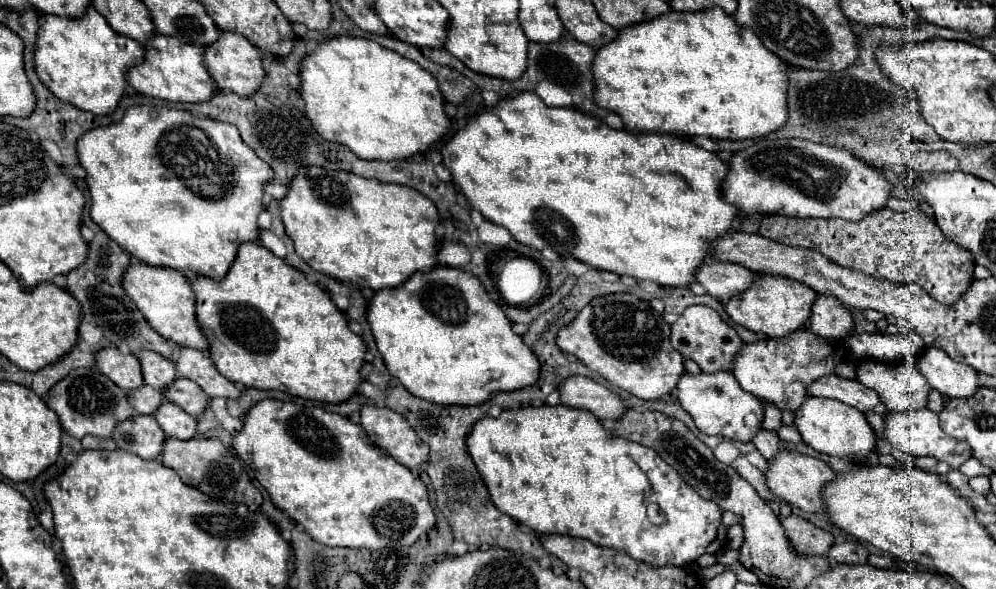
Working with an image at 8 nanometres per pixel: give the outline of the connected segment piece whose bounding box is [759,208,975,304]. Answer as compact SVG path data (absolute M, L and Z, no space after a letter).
M885 208L869 214L861 222L849 222L839 218L801 220L775 214L761 220L759 234L777 242L791 240L791 244L787 246L817 250L839 266L861 270L873 278L887 278L901 284L919 284L929 294L933 294L933 298L939 298L939 302L945 304L955 302L955 298L959 298L973 280L973 256L955 242L949 242L949 238L945 238L941 230L937 230L935 220L929 218L925 212L913 214L893 212Z

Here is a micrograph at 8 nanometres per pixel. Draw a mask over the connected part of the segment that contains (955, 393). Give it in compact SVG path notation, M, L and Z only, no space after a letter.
M927 348L915 360L927 382L947 398L971 398L979 390L977 370L945 356L941 350Z

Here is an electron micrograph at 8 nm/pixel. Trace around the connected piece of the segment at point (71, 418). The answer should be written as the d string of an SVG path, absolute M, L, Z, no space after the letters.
M97 368L71 370L61 382L57 382L57 386L53 386L53 390L49 390L47 406L57 412L63 430L77 440L81 440L87 434L111 438L119 422L125 422L127 418L135 416L135 410L127 400L127 392L121 390L115 382L111 382Z

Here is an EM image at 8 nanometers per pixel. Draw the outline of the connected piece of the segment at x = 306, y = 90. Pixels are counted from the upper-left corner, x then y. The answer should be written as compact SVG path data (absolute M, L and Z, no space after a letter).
M333 38L317 44L317 48L301 64L301 98L305 100L305 116L313 128L329 142L347 146L363 160L407 160L427 152L451 128L445 112L445 98L437 80L417 62L379 46L367 38Z

